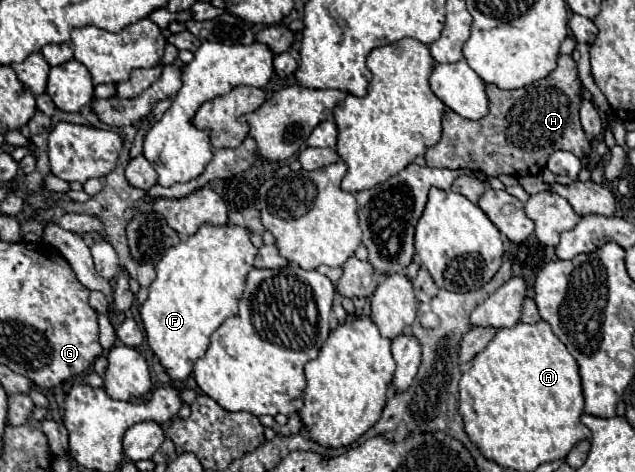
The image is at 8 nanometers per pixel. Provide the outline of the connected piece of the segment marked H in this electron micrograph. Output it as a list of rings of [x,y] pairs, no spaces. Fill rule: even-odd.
[[[561,55],[557,67],[529,87],[503,91],[495,85],[487,85],[489,113],[479,121],[445,113],[443,135],[437,145],[429,147],[425,161],[429,167],[437,169],[471,169],[481,171],[487,177],[523,177],[539,175],[553,151],[563,149],[583,157],[591,151],[591,141],[579,121],[579,87],[577,65],[569,55]]]

